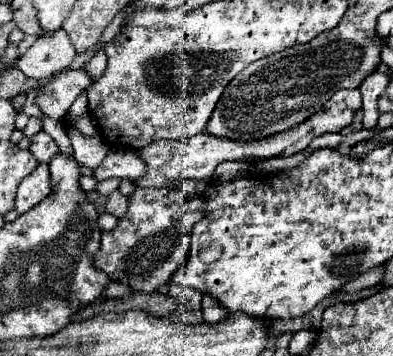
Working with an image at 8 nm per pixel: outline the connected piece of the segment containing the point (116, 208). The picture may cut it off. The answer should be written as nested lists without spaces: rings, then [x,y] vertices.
[[[118,190],[112,192],[110,198],[108,198],[108,204],[106,204],[106,212],[110,212],[110,214],[120,218],[126,212],[126,208],[128,208],[128,198],[122,196]]]

